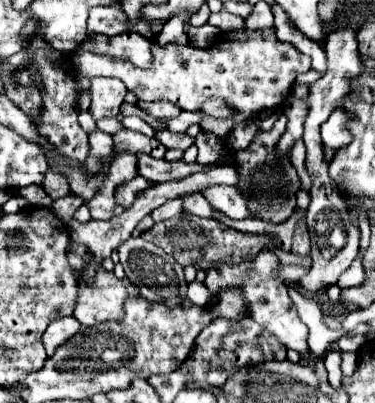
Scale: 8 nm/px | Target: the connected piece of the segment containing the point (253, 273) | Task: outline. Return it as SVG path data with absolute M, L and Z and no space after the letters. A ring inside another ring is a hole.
M262 251L258 257L254 257L252 261L244 261L240 265L222 265L214 271L208 271L206 275L206 287L216 295L224 289L236 289L240 287L244 291L246 297L246 307L252 319L256 319L256 323L260 323L266 331L270 331L272 335L278 337L280 343L284 343L288 349L298 351L302 357L310 355L310 347L308 347L308 327L300 321L296 307L288 295L288 287L284 283L278 283L272 275L278 269L278 257L270 251Z

